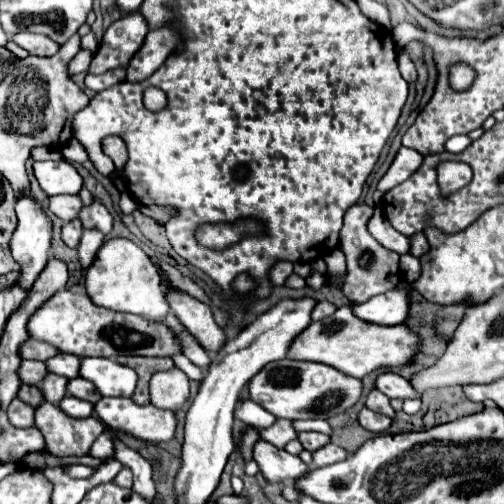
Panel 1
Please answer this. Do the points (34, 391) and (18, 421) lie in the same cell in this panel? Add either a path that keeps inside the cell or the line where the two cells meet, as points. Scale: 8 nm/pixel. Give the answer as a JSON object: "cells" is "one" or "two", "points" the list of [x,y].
{"cells":"two","points":[[17,397],[20,398],[20,400],[26,402],[26,404],[30,404],[30,406],[32,406],[32,408],[35,409]]}

